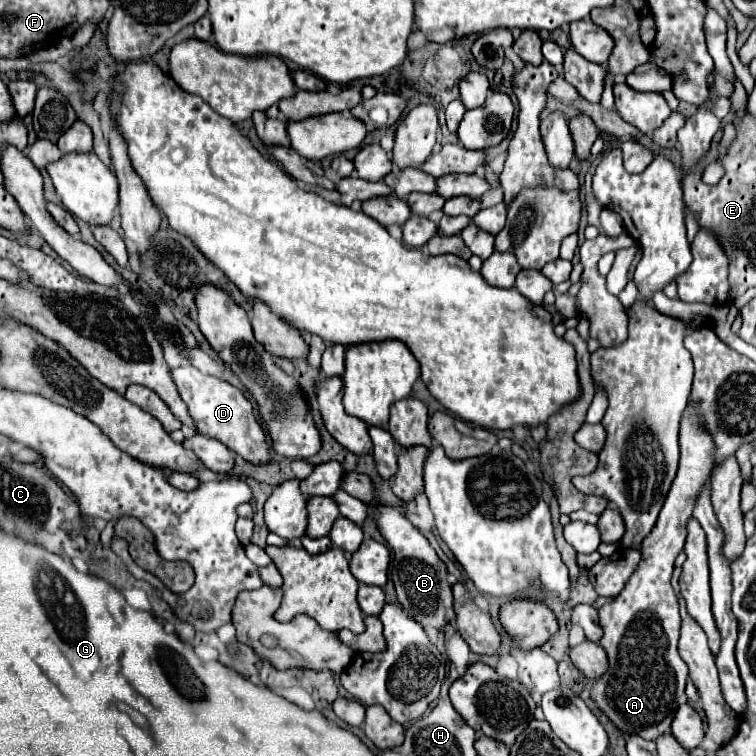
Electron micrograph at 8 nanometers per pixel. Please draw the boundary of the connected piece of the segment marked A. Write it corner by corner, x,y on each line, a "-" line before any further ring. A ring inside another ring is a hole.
689,401
683,411
679,433
679,471
651,535
643,539
641,561
625,589
611,603
599,609
599,623
605,631
599,643
609,655
609,673
597,679
591,697
623,733
641,735
643,739
657,739
667,733
679,707
677,701
685,701
685,681
689,669
677,651
681,617
677,597
671,587
671,575
675,557
681,553
685,543
687,521
693,517
695,499
703,491
711,475
711,465
715,463
713,437
703,423
695,419
695,407
697,405

